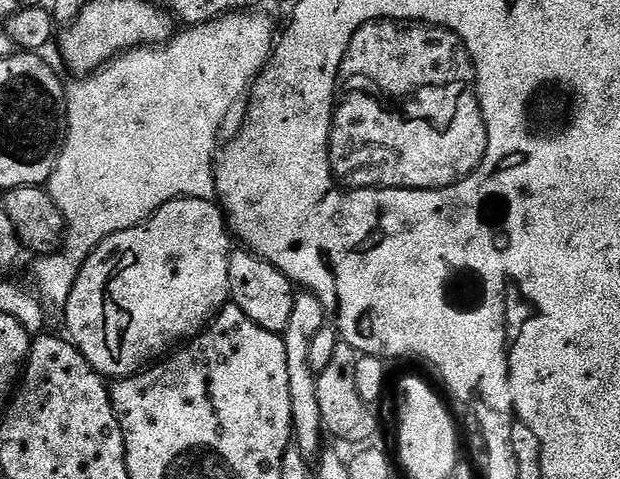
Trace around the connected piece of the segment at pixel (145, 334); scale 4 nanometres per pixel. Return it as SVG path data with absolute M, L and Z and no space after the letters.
M178 198L162 206L148 222L142 222L140 226L134 226L125 232L117 232L113 236L109 236L85 260L85 264L77 276L77 284L73 284L73 292L67 298L65 313L67 313L68 332L66 331L66 333L69 335L70 341L85 356L87 363L107 380L130 378L132 374L138 374L148 364L154 363L156 360L162 359L168 352L174 351L180 344L190 342L198 334L202 334L211 325L212 318L228 305L229 260L233 253L233 245L231 246L230 241L232 242L232 239L229 237L229 227L225 221L225 215L210 198Z

